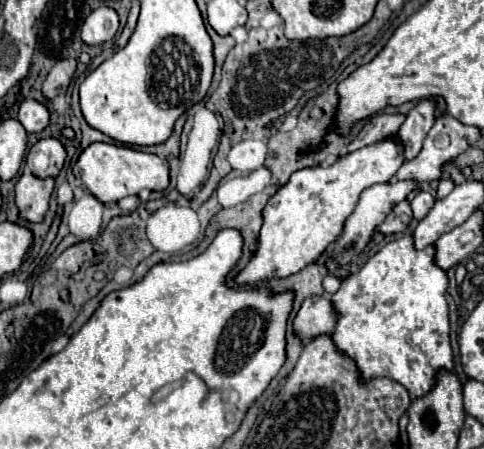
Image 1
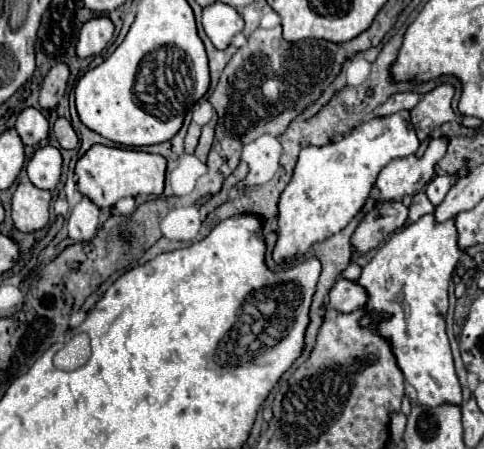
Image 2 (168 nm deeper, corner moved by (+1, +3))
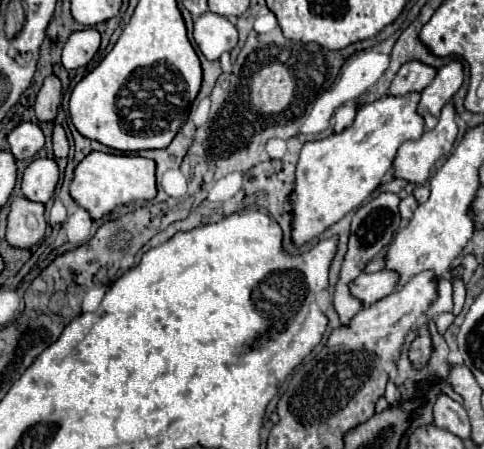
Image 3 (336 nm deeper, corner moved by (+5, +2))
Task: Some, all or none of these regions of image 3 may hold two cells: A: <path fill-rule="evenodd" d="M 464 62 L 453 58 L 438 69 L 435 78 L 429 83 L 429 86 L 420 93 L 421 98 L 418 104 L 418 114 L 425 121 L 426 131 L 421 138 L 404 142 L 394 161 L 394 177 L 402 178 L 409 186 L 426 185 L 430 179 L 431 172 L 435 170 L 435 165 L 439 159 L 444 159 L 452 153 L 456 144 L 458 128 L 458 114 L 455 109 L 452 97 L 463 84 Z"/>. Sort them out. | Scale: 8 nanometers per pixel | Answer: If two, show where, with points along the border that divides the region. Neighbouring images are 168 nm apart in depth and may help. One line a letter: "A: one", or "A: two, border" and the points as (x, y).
A: two, border (451, 101), (440, 110), (436, 124), (426, 130)

